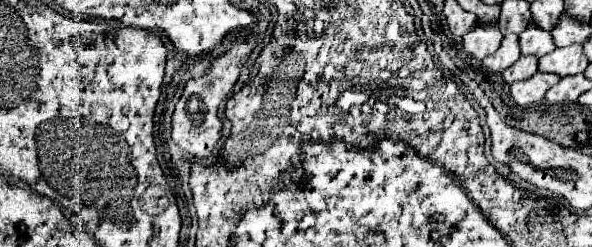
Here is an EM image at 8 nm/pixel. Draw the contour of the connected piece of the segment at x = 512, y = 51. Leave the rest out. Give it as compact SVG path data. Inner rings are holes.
M509 33L509 35L503 37L501 47L491 57L485 57L483 59L483 65L487 69L491 69L493 73L501 73L509 65L513 65L519 57L521 57L521 51L519 51L519 43L517 43L517 35Z

